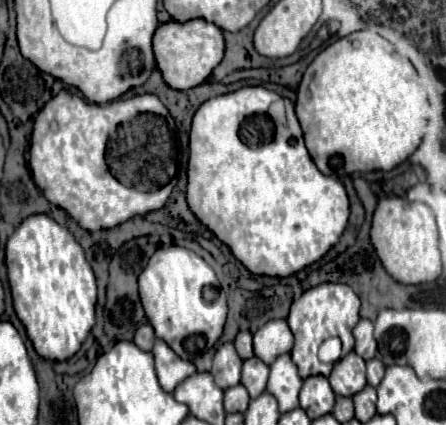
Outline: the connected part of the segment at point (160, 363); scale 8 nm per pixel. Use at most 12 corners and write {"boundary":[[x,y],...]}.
{"boundary":[[165,340],[155,342],[157,378],[173,392],[197,372],[189,360],[179,360]]}

